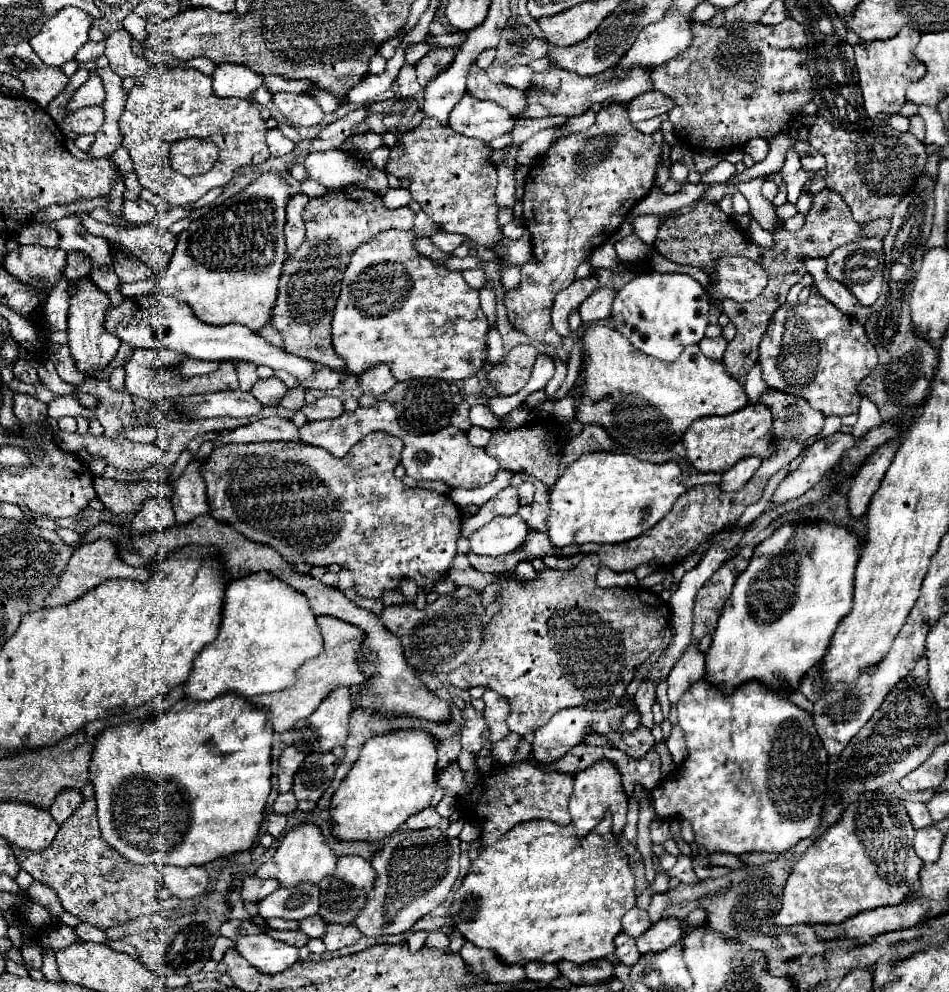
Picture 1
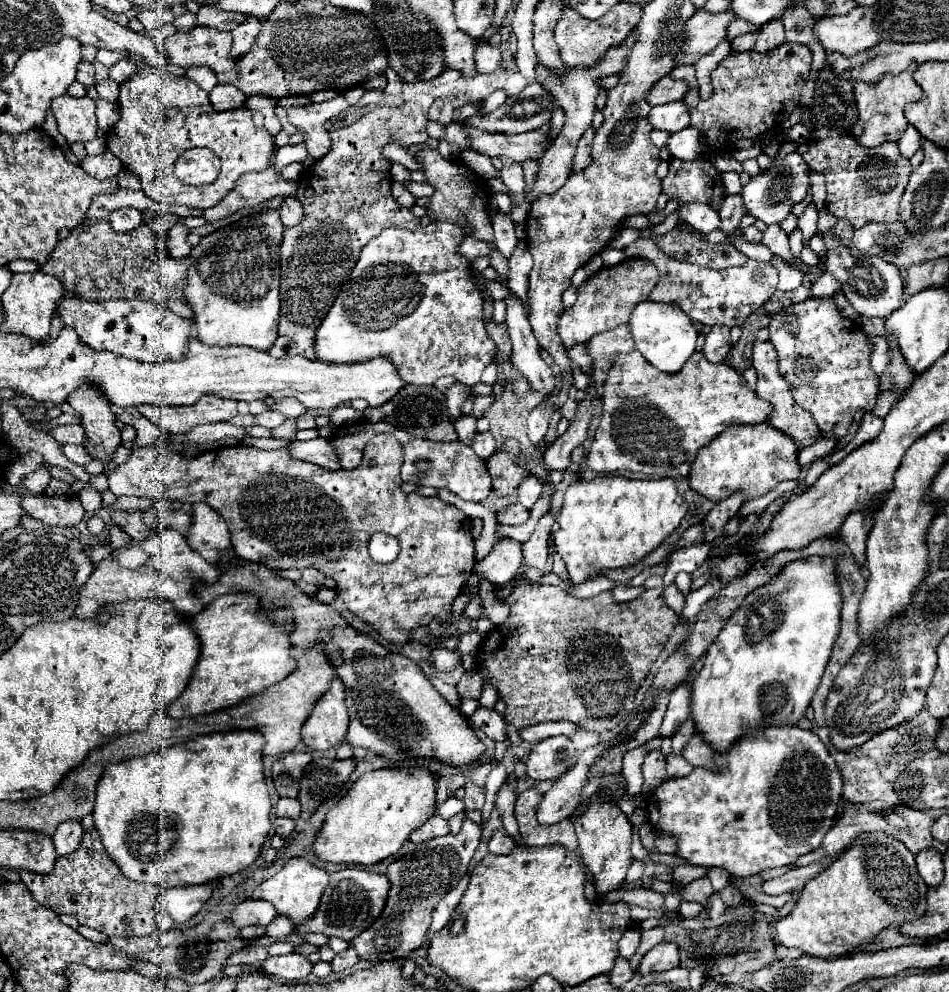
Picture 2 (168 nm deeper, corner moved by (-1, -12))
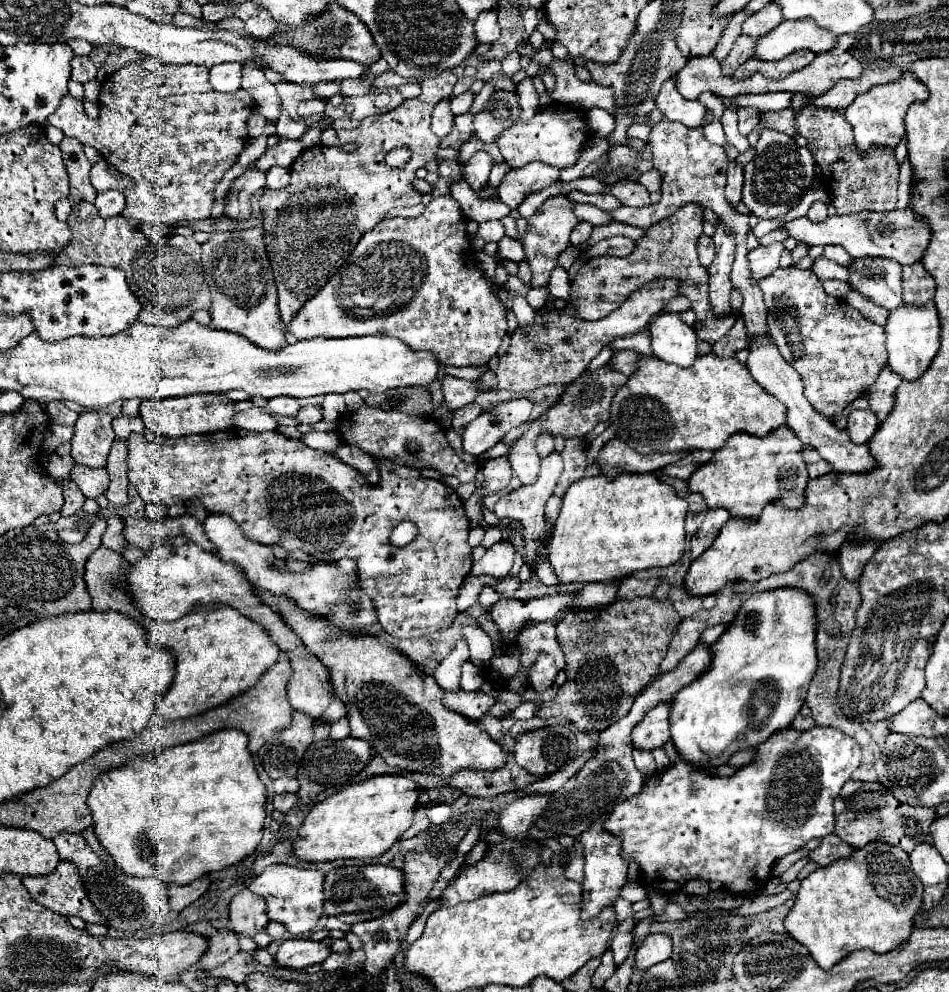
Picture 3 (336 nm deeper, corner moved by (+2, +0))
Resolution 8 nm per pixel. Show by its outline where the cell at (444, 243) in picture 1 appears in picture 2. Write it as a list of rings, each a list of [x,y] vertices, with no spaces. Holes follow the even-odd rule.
[[[467,236],[467,238],[461,242],[461,246],[459,246],[459,252],[461,252],[465,258],[469,258],[469,260],[475,260],[475,258],[479,258],[479,256],[487,256],[489,250],[493,250],[493,246],[491,246],[489,242],[477,240],[477,238],[473,238],[473,236]]]

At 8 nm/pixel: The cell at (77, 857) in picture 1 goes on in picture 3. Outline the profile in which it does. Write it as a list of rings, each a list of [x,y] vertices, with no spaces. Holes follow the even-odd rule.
[[[62,860],[54,872],[46,874],[46,876],[24,876],[22,878],[22,884],[28,888],[30,896],[40,902],[42,906],[58,912],[58,914],[76,914],[80,916],[84,922],[92,922],[92,924],[106,924],[106,918],[98,912],[98,908],[90,902],[88,898],[88,892],[82,884],[82,876],[78,872],[78,866],[74,862],[68,862],[68,860]]]

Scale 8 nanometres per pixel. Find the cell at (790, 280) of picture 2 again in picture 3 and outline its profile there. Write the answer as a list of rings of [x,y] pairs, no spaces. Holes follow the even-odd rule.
[[[816,258],[814,262],[812,262],[812,274],[816,276],[816,278],[820,278],[820,280],[830,280],[830,278],[836,278],[836,280],[846,280],[846,276],[848,276],[848,270],[844,268],[844,266],[840,266],[840,264],[836,264],[836,262],[832,262],[832,260],[828,260],[828,258]]]

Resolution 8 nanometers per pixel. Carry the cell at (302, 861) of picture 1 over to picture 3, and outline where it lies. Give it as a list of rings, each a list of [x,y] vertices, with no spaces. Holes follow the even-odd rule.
[[[270,864],[268,868],[264,868],[262,874],[252,878],[248,888],[254,894],[260,894],[268,900],[266,912],[270,920],[286,924],[286,930],[298,936],[310,932],[322,916],[322,904],[324,904],[322,884],[324,884],[324,874],[320,870],[306,870],[288,864]]]

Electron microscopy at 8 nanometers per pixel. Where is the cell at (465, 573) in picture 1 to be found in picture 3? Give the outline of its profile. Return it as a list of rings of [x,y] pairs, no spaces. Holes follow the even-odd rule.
[[[642,596],[632,600],[616,600],[600,610],[584,610],[572,606],[562,620],[556,622],[558,644],[566,658],[566,682],[558,688],[552,702],[542,702],[536,716],[552,718],[562,716],[572,722],[578,730],[602,730],[624,718],[636,698],[636,694],[658,674],[660,662],[666,656],[666,648],[680,624],[680,614],[674,610],[670,600],[656,600],[654,596]]]

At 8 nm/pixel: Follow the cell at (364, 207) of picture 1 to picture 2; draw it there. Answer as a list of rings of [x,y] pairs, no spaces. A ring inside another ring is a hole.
[[[419,94],[407,100],[399,108],[373,108],[367,116],[357,120],[355,124],[339,130],[331,130],[331,150],[307,166],[299,176],[297,200],[303,204],[303,218],[299,226],[283,230],[281,242],[281,318],[279,318],[279,336],[287,336],[297,344],[297,352],[307,358],[315,358],[313,354],[313,338],[321,320],[329,312],[337,292],[341,288],[341,278],[349,276],[361,248],[375,236],[379,236],[385,228],[409,228],[419,226],[419,219],[409,208],[397,204],[391,194],[391,160],[383,156],[383,146],[395,142],[403,148],[407,146],[425,146],[429,140],[427,120],[429,106],[435,102],[431,94]]]

